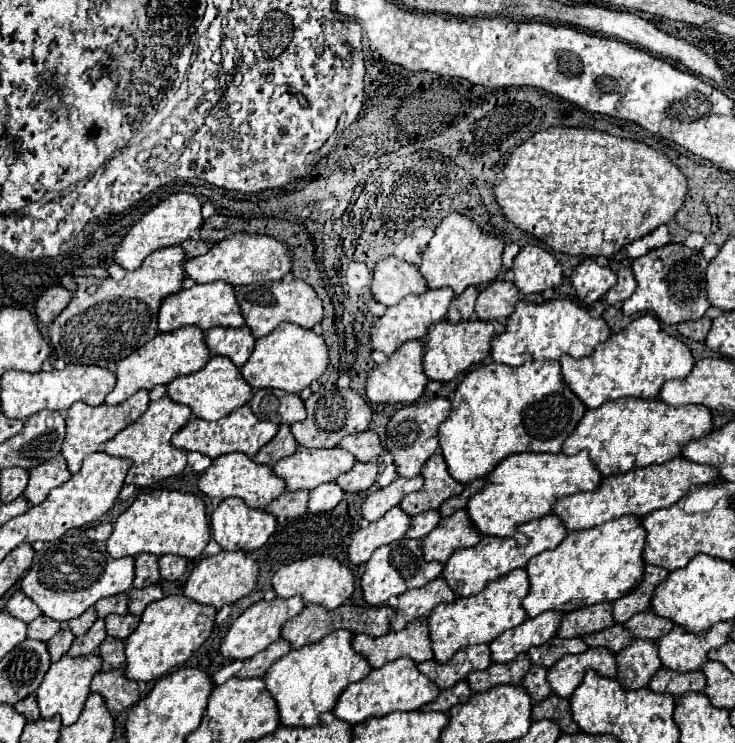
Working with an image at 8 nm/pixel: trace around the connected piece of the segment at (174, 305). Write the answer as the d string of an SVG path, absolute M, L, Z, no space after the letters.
M211 282L211 284L197 284L189 290L181 290L177 294L167 296L161 302L159 316L157 316L157 328L159 332L171 332L181 326L197 326L201 330L225 326L225 328L241 328L245 320L241 318L239 306L237 306L237 294L233 286L227 286L227 282Z

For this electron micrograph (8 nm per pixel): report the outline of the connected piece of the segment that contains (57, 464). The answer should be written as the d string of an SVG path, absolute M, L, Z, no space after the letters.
M57 454L55 458L43 462L41 466L37 466L29 472L29 484L23 492L23 496L27 498L29 504L41 504L47 498L51 488L65 484L69 478L71 478L71 474L65 466L65 458L61 458L61 454Z

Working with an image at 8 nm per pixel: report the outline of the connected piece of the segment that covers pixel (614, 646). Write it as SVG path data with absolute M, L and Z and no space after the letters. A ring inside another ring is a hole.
M615 624L611 626L609 630L601 630L597 634L589 634L589 636L581 636L583 642L589 646L589 648L597 648L597 646L603 646L611 652L619 652L623 650L625 646L629 646L629 642L633 640L629 632L625 632L625 628L621 624Z

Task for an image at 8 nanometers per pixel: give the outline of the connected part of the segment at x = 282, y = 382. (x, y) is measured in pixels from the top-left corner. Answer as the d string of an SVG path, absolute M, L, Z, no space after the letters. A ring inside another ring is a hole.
M279 324L271 334L255 342L251 358L241 368L241 376L251 388L279 388L299 394L313 380L321 378L321 374L327 370L327 364L327 346L319 334L295 324Z

